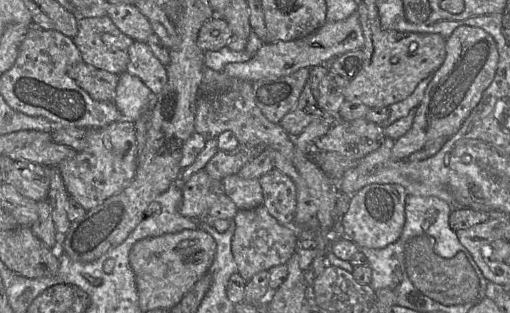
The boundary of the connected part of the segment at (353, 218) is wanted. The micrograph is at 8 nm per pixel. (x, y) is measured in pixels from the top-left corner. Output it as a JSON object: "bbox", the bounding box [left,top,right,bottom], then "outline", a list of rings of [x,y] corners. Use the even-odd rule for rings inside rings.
{"bbox":[342,184,407,249],"outline":[[[370,184],[356,192],[342,217],[344,235],[358,247],[382,249],[396,242],[405,224],[407,192],[397,184]]]}

